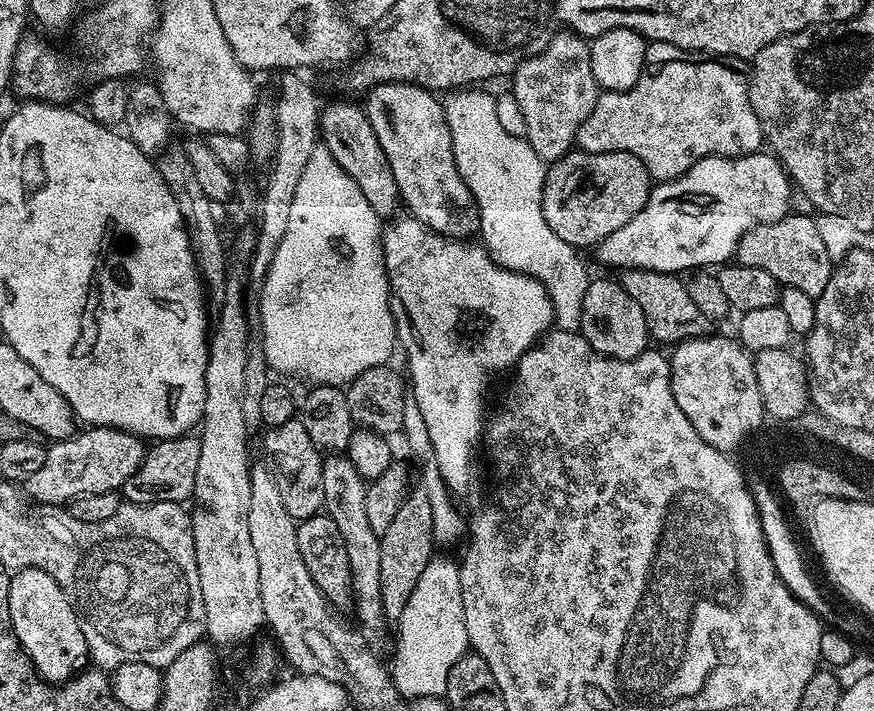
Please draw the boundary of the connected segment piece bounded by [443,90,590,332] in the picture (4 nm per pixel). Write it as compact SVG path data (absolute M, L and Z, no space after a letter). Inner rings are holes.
M480 90L453 91L443 105L458 174L462 174L480 207L481 225L492 227L492 259L511 272L534 278L548 291L559 331L580 332L582 302L590 274L580 261L581 253L546 226L542 214L546 161L534 154L525 137L506 134L498 122L496 96L476 91Z

